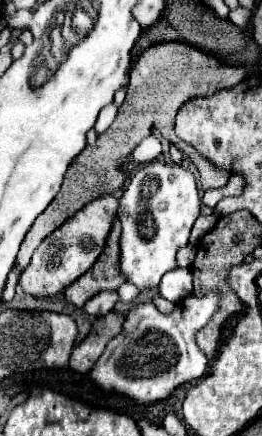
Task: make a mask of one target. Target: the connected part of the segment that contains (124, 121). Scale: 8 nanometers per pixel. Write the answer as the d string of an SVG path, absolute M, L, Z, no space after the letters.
M160 43L160 45L146 49L134 63L126 99L124 99L122 107L118 109L114 123L110 125L110 129L106 133L98 135L98 141L94 147L86 147L84 153L80 153L70 163L70 169L66 171L62 189L58 191L58 197L50 203L50 209L46 209L46 213L42 213L42 217L38 217L34 221L26 239L22 241L16 265L24 269L30 261L34 249L40 245L40 241L46 235L50 235L54 229L58 229L68 217L72 217L74 211L82 209L88 201L96 199L98 195L108 195L116 187L124 185L130 175L122 175L118 171L120 159L124 159L124 155L128 155L144 137L152 135L152 129L156 129L156 125L158 125L158 135L166 137L172 145L176 145L182 153L186 153L190 157L190 161L196 165L196 169L200 171L200 183L204 189L220 189L222 185L226 185L226 181L228 181L226 173L216 171L210 165L210 161L206 161L202 155L198 155L188 143L172 141L174 139L174 117L176 117L178 109L188 99L214 95L220 89L234 87L244 79L244 75L246 75L246 71L242 67L222 65L214 57L204 55L198 49L184 45L184 43Z

